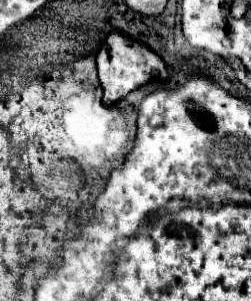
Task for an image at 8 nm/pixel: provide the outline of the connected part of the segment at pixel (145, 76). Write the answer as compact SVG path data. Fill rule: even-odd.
M112 31L108 35L102 51L98 51L98 55L96 55L96 65L98 65L100 83L104 87L104 103L106 105L116 103L118 99L128 95L130 91L134 91L140 85L146 85L146 83L150 83L154 79L158 79L158 81L168 79L166 63L162 61L162 57L156 55L146 43L130 39L122 31Z

